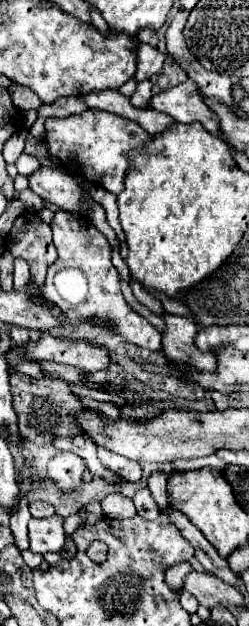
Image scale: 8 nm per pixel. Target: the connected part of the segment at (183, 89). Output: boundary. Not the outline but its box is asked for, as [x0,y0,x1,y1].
[150,79,224,139]

